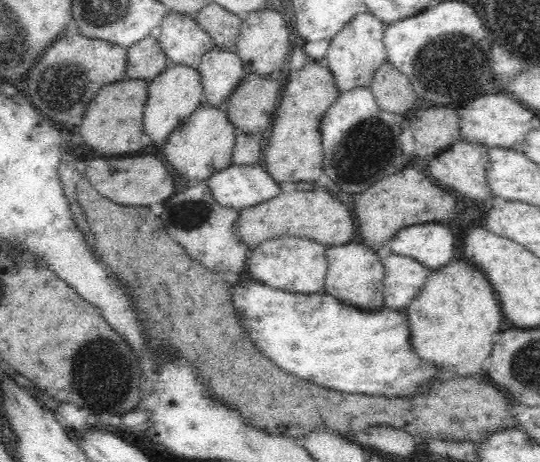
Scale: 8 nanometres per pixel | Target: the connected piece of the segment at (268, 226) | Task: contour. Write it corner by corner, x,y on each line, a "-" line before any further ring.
316,187
312,191
297,190
291,194
280,192
271,200
241,209
235,225
238,238
246,244
248,254
261,242
287,234
313,240
327,247
351,243
355,236
353,212
347,208
347,204
337,199
335,192
326,187

